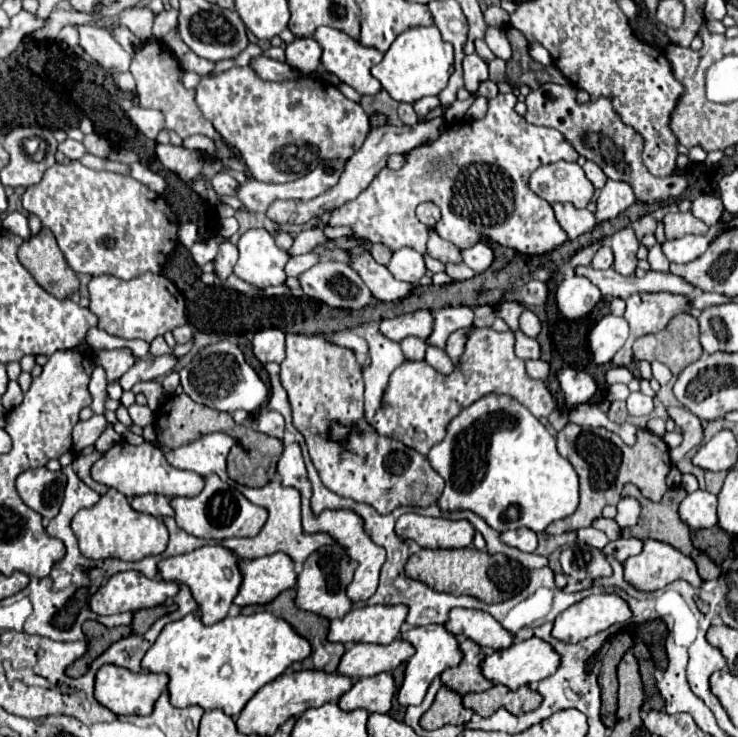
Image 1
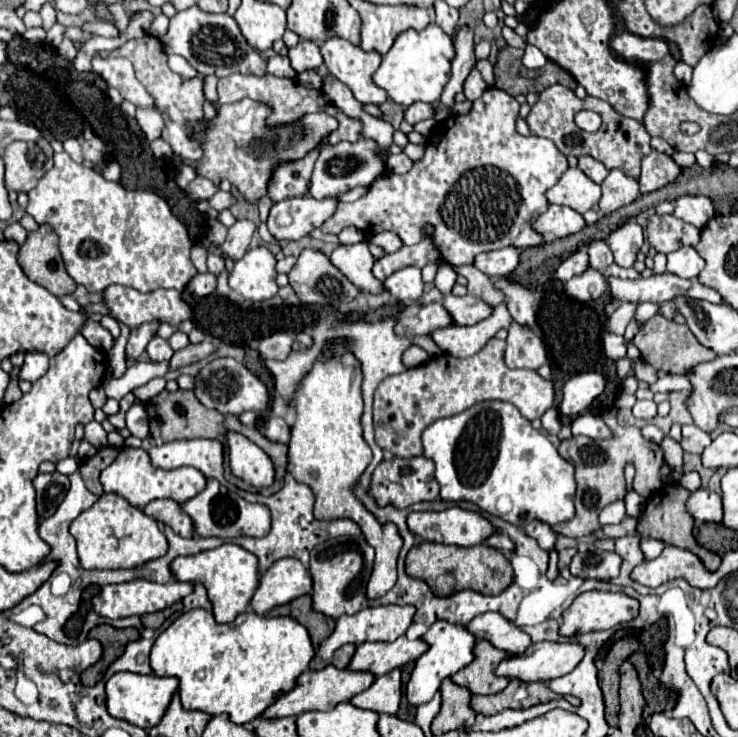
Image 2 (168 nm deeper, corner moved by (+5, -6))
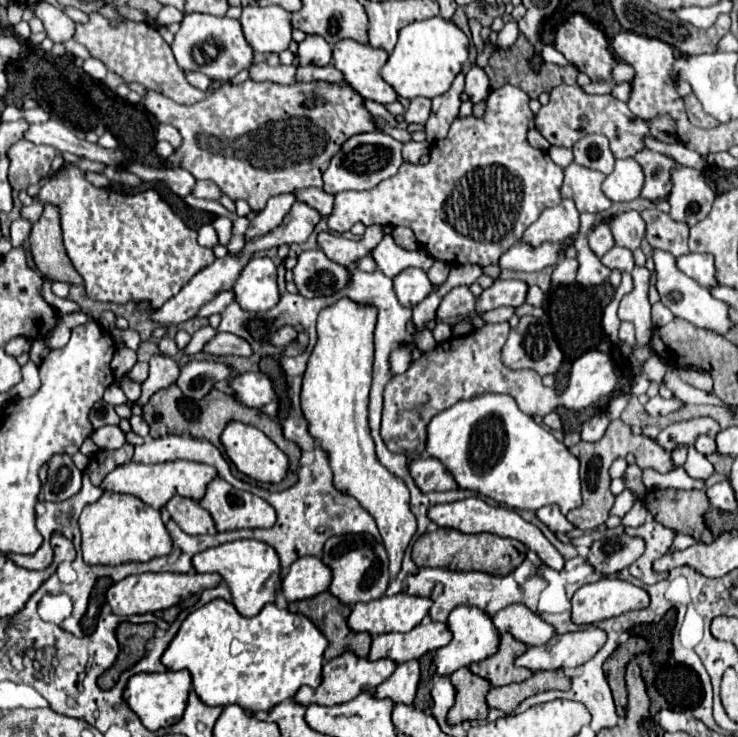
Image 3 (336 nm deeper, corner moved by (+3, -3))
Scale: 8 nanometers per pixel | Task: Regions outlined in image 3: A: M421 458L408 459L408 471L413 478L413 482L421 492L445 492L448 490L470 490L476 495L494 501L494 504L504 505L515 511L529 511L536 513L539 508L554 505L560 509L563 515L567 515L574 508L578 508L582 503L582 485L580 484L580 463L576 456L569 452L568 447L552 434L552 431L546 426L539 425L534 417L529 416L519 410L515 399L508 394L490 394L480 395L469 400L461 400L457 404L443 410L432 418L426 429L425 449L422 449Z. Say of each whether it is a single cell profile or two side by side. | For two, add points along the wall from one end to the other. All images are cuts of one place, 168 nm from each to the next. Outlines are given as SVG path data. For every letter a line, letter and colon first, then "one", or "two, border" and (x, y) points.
A: two, border (422, 457), (435, 457), (454, 479), (458, 488)

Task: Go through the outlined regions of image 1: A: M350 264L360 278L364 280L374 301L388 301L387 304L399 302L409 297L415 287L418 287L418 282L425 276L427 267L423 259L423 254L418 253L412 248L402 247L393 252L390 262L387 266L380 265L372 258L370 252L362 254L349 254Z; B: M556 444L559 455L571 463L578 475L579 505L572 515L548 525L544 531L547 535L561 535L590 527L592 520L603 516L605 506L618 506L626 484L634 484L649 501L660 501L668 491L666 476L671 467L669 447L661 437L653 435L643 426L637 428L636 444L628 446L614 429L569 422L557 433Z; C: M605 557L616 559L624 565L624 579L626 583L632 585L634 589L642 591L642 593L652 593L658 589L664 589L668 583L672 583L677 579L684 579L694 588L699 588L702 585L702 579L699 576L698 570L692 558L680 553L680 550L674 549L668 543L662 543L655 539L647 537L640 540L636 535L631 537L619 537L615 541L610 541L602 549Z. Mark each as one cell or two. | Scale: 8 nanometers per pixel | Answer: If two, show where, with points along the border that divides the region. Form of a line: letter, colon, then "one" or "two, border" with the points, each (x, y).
A: two, border (387, 266), (387, 270), (394, 277), (405, 280), (415, 286)
B: one
C: two, border (643, 540), (641, 551), (631, 554), (621, 562)

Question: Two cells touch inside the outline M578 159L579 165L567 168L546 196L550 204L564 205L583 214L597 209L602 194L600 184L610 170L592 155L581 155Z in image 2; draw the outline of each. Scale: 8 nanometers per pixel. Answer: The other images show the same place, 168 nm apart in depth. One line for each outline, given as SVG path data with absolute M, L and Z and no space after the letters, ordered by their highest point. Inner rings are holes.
M581 155L578 159L578 168L581 169L589 179L595 181L595 183L601 184L607 175L609 175L610 170L607 169L603 163L600 163L598 159L592 158L592 155Z
M578 166L567 168L557 184L547 191L550 204L570 207L579 214L597 209L601 199L601 186L589 179Z

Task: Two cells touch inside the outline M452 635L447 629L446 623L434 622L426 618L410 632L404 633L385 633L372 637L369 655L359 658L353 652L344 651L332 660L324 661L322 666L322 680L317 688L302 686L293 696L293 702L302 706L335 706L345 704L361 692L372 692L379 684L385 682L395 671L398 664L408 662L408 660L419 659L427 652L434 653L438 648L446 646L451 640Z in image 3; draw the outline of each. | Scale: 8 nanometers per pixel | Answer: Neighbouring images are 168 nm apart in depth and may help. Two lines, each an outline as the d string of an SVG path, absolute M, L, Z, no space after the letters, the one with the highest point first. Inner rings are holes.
M426 618L410 632L385 633L372 637L368 660L393 660L394 664L403 664L408 660L419 659L427 652L434 653L446 646L452 635L446 623L434 622Z
M344 651L332 660L324 661L322 666L322 680L317 688L310 686L302 686L293 696L293 702L302 704L302 706L311 706L311 704L319 704L319 706L335 706L336 704L345 704L361 692L372 692L379 684L385 682L395 671L397 664L393 660L368 660L368 658L359 658L353 652Z

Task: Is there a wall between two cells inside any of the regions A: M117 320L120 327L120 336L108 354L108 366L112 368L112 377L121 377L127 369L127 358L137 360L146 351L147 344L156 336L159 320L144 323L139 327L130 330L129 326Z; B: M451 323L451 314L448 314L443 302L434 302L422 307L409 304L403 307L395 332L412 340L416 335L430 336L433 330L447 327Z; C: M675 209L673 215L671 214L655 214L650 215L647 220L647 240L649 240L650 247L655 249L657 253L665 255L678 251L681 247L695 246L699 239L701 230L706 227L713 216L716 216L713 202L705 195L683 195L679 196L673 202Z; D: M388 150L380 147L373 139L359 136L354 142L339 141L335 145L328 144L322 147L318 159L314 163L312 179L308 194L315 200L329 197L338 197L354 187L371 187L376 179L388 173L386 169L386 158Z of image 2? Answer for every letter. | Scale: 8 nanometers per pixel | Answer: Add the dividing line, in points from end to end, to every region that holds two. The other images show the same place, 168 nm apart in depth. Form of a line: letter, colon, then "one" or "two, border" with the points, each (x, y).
A: two, border (131, 330), (126, 342), (126, 358)
B: one
C: two, border (673, 216), (685, 220), (700, 230)
D: one

